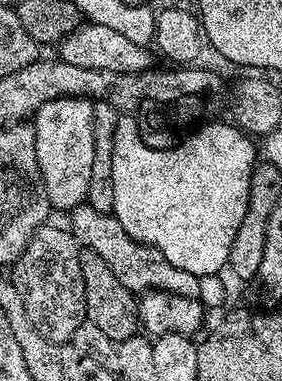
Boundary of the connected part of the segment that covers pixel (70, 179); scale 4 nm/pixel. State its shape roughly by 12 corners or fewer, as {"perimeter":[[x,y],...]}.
{"perimeter":[[53,98],[34,114],[36,160],[55,211],[92,180],[94,102]]}

